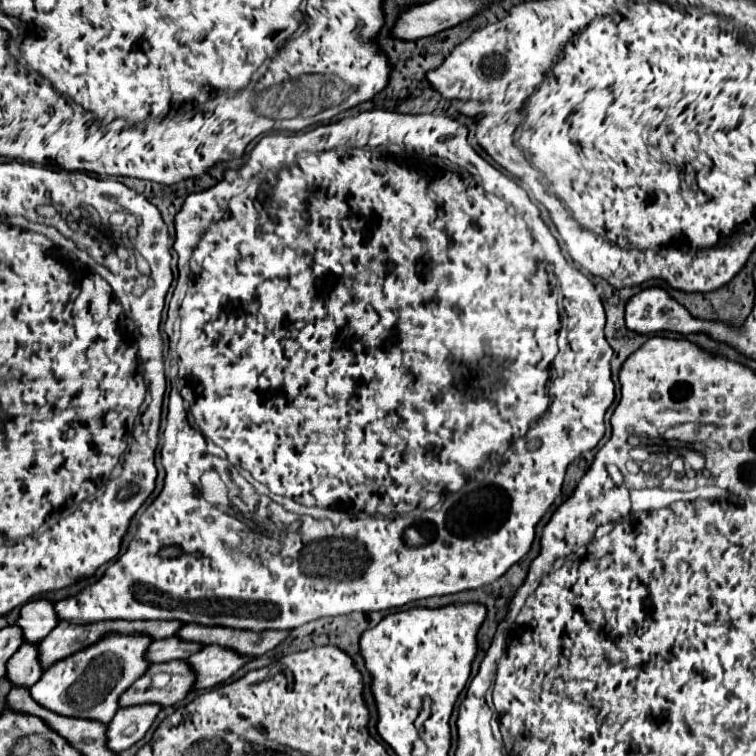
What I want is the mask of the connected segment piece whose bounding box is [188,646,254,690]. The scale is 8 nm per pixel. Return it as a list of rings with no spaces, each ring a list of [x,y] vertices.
[[[204,646],[200,652],[188,658],[188,664],[196,672],[194,690],[210,690],[226,682],[250,660],[254,658],[240,658],[240,654],[232,654],[232,650],[220,650],[220,646]]]

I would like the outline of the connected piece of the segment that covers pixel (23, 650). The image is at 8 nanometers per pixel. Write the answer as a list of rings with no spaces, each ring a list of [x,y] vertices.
[[[26,642],[8,660],[6,676],[12,680],[14,686],[30,688],[34,682],[40,680],[44,670],[40,670],[40,662],[36,662],[36,658],[40,658],[40,654],[36,654],[36,646],[28,646],[28,642]]]

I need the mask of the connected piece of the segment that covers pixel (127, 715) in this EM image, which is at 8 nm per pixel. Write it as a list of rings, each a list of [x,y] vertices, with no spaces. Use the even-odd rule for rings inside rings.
[[[136,704],[120,708],[108,724],[108,748],[120,752],[140,742],[160,710],[162,706],[158,704]]]

